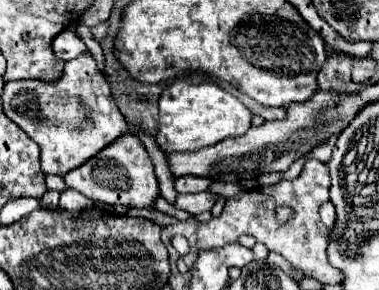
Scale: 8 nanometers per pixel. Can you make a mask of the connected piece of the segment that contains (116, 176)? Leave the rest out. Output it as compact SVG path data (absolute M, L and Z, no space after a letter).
M135 134L121 136L121 140L109 144L105 152L99 152L97 156L93 156L93 160L87 160L85 164L81 164L81 168L67 172L63 180L67 188L73 188L91 200L101 200L109 206L153 208L155 200L161 196L151 158Z

